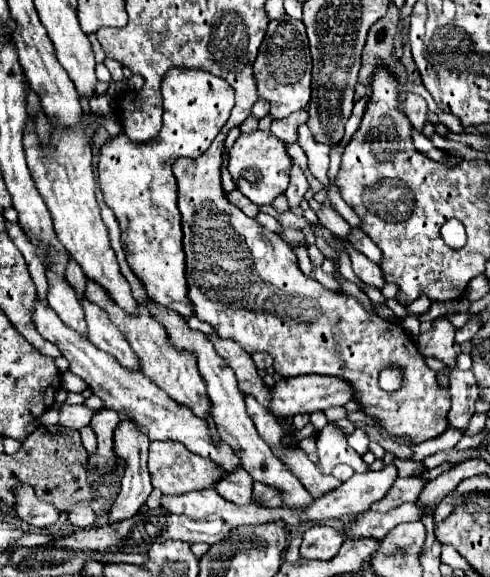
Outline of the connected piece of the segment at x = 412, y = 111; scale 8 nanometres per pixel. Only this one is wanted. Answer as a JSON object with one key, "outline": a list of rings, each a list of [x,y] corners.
{"outline":[[[404,92],[400,96],[400,108],[404,108],[406,116],[410,118],[414,130],[422,132],[424,124],[428,120],[428,108],[426,108],[426,100],[414,92]]]}

